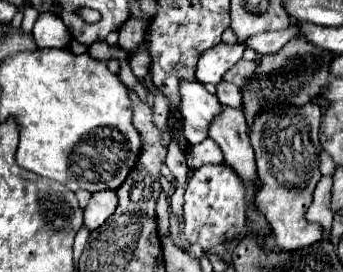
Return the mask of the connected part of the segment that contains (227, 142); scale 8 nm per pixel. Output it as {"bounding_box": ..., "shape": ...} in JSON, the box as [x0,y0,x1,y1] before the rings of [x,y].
{"bounding_box":[208,105,256,183],"shape":[[[222,105],[222,111],[208,127],[208,137],[222,149],[226,165],[230,165],[240,179],[256,183],[256,161],[248,139],[248,127],[240,109]]]}

